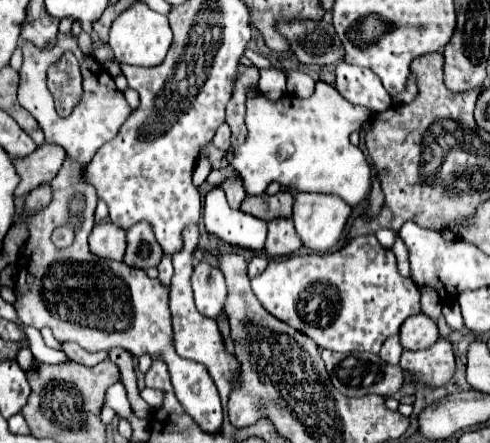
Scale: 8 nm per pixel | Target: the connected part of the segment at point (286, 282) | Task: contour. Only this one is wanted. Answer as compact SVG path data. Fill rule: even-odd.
M360 235L360 237L354 237L350 239L350 243L342 249L336 249L332 253L312 253L312 255L294 255L294 257L288 257L288 259L272 259L266 267L264 273L260 273L258 277L252 279L252 291L256 295L256 299L262 303L262 307L272 313L276 319L284 321L286 325L302 331L304 335L308 335L320 349L330 349L330 351L338 351L338 353L354 353L354 351L372 351L372 353L378 353L382 343L390 337L390 335L396 335L400 325L404 323L406 317L410 315L416 315L420 313L420 291L414 289L414 283L410 283L410 279L402 277L398 273L398 263L396 263L396 257L392 255L390 249L384 249L378 239L374 235Z

